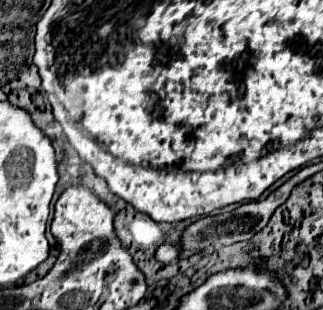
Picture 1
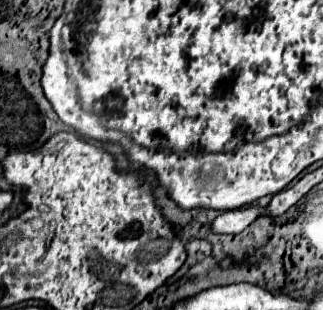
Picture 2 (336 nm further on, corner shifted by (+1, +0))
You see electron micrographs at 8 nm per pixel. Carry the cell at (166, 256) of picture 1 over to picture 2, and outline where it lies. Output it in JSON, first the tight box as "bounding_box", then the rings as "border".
{"bounding_box":[212,204,268,234],"border":[[[252,204],[252,206],[244,208],[244,210],[242,208],[240,210],[228,210],[228,212],[220,214],[214,220],[212,230],[222,232],[222,234],[238,234],[260,216],[268,216],[268,208],[258,206],[258,204]]]}

